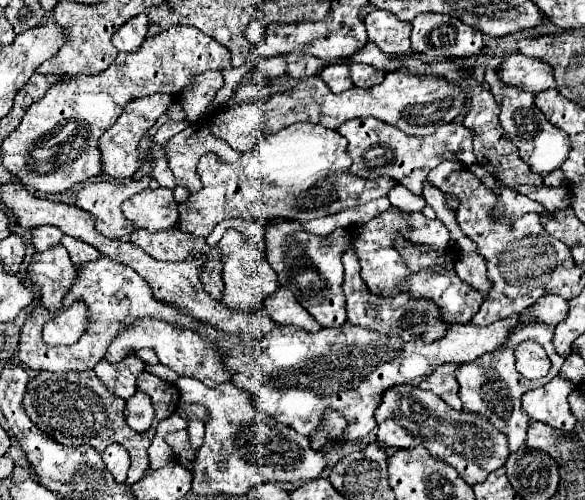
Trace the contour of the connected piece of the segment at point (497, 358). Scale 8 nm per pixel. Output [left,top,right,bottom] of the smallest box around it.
[455,320,563,452]

